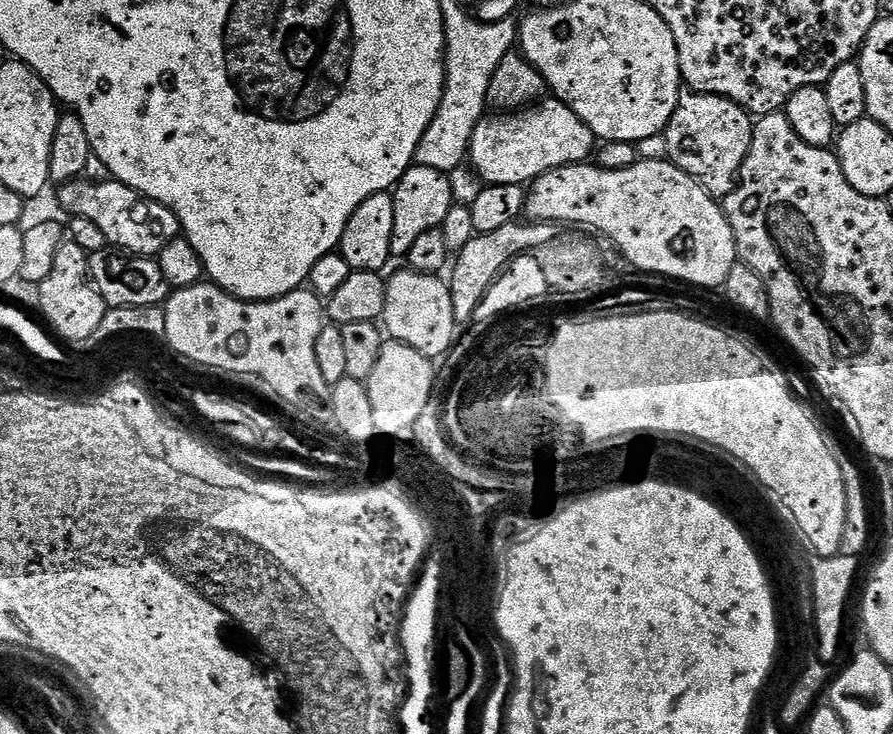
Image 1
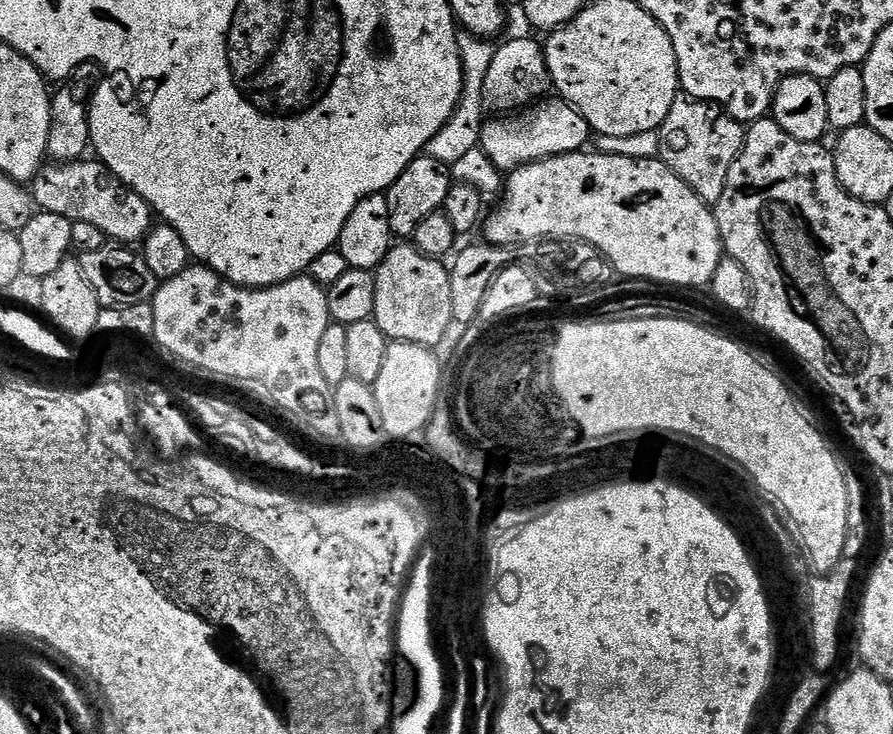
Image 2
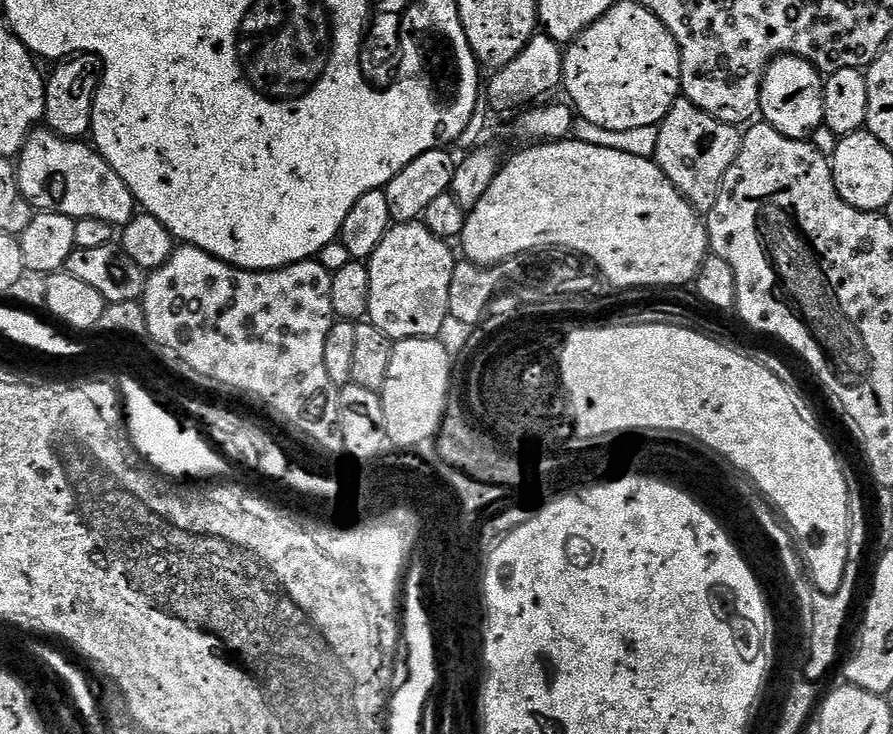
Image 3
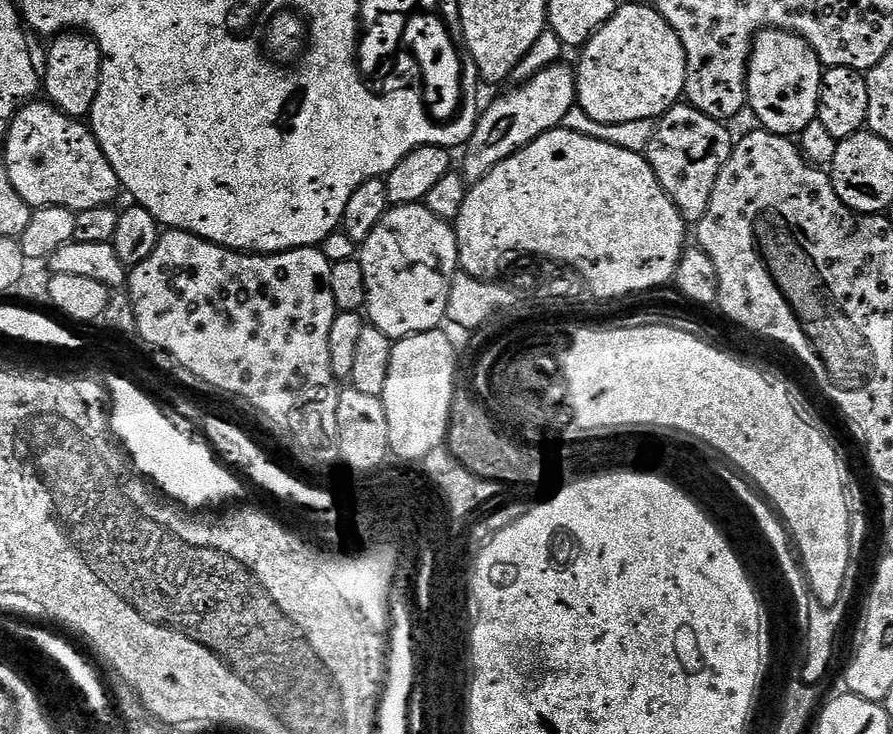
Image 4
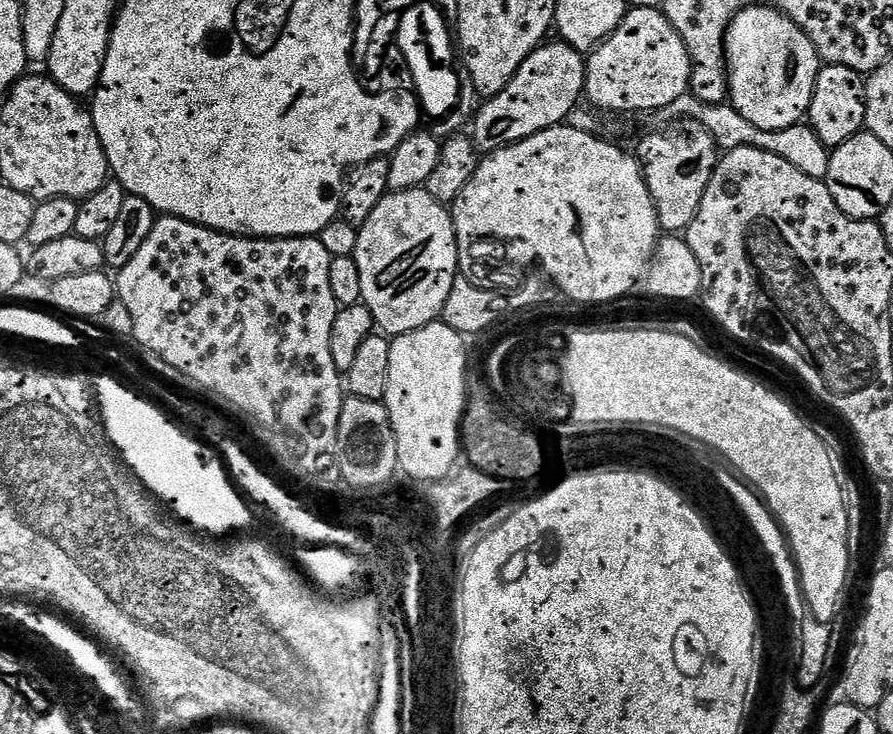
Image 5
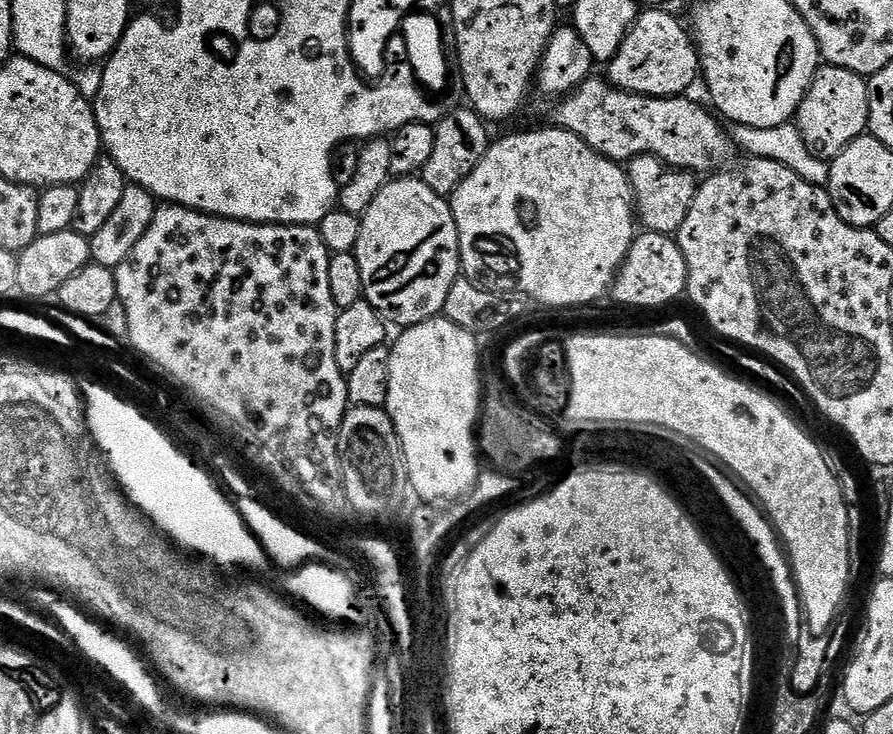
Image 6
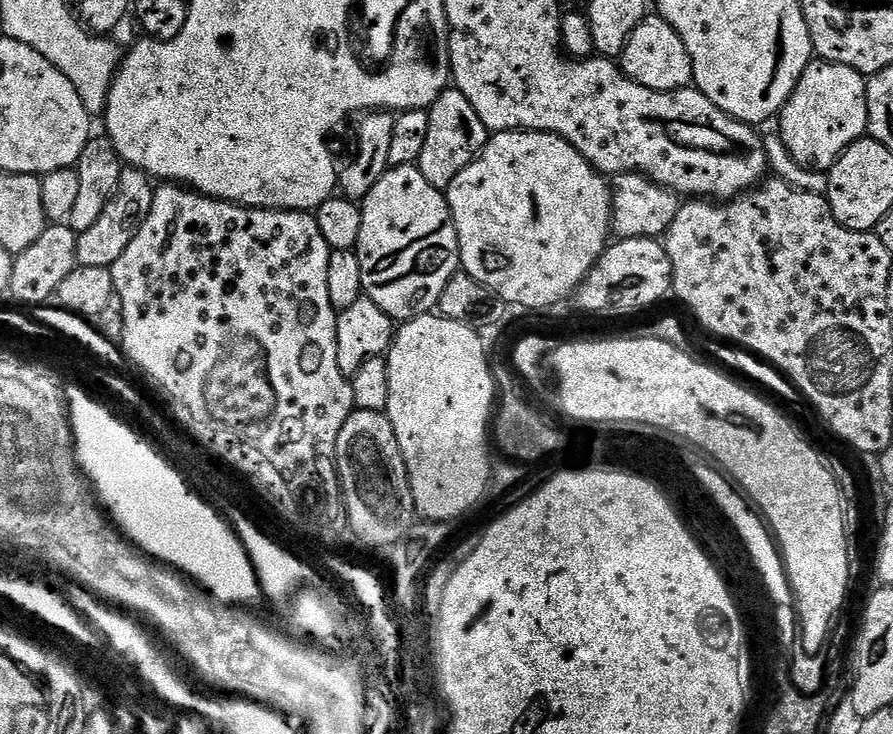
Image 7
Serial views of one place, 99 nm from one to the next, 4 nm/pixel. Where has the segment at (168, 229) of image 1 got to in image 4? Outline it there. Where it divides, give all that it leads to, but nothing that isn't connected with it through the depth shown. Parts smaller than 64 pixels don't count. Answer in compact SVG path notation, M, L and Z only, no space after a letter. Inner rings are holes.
M36 98L25 104L13 118L2 144L4 144L2 158L6 162L10 182L14 190L18 190L20 197L33 210L46 206L62 206L78 213L82 210L94 210L94 206L112 204L115 196L121 195L120 180L114 174L114 166L110 166L91 127L83 119L59 112L55 106L48 103L47 99Z

